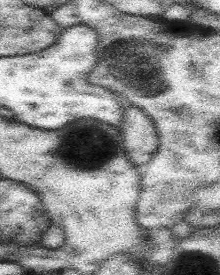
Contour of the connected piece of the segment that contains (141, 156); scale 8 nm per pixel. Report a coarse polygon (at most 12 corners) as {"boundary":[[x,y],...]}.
{"boundary":[[126,103],[121,129],[126,155],[148,163],[160,135],[154,120]]}

